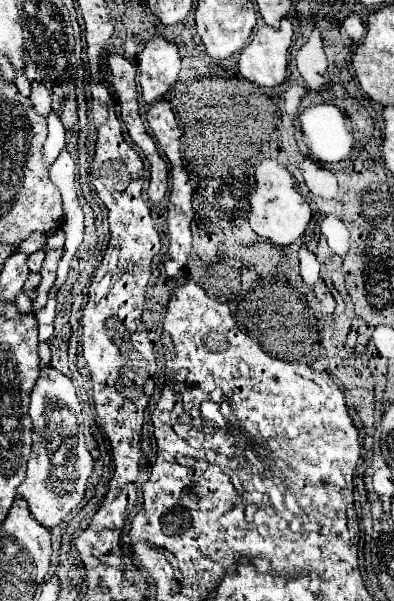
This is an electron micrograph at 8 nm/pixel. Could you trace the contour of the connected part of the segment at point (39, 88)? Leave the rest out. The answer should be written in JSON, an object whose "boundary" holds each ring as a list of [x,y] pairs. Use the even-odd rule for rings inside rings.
{"boundary":[[[33,82],[31,104],[33,104],[33,108],[37,110],[39,116],[43,116],[43,118],[49,116],[49,112],[51,112],[51,96],[49,96],[49,90],[39,82]]]}

